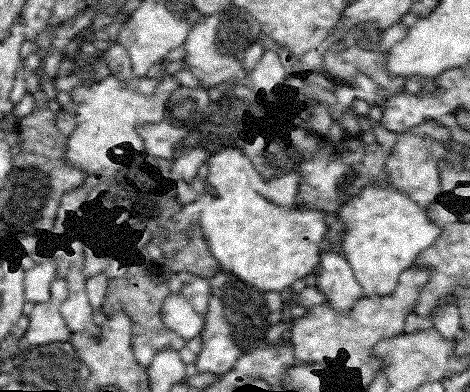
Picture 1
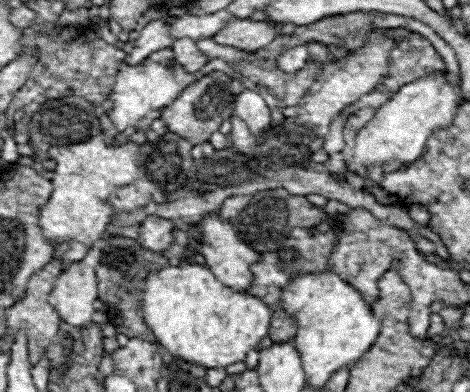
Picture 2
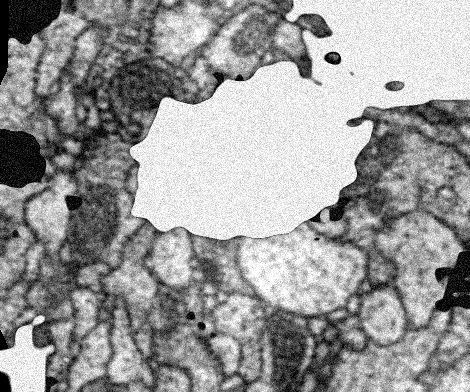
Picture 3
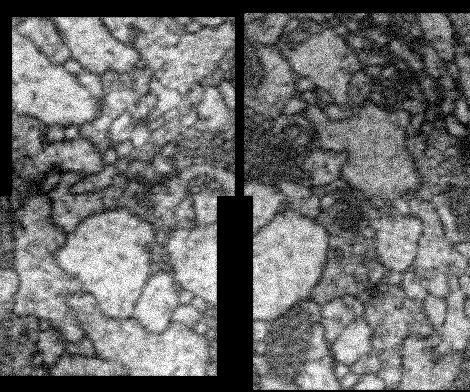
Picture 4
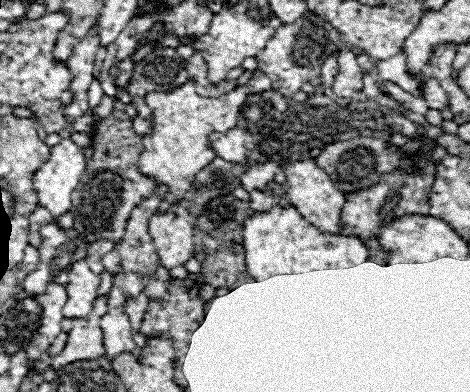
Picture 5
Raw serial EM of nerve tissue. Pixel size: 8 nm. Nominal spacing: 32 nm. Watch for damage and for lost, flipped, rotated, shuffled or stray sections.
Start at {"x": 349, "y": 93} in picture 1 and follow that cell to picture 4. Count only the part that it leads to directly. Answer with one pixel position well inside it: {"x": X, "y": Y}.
{"x": 139, "y": 136}

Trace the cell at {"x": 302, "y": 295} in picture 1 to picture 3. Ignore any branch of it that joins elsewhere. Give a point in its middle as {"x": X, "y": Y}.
{"x": 347, "y": 330}

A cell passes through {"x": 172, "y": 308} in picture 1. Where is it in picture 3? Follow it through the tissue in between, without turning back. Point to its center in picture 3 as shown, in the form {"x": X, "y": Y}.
{"x": 229, "y": 351}

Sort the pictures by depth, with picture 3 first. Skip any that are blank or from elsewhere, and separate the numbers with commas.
3, 2, 5, 4, 1

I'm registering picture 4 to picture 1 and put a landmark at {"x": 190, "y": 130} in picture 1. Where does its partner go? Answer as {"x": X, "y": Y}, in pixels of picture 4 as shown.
{"x": 291, "y": 159}

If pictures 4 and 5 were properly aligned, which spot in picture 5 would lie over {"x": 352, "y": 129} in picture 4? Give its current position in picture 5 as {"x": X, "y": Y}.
{"x": 206, "y": 107}

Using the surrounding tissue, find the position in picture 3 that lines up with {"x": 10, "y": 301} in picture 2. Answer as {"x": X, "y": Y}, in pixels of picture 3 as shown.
{"x": 107, "y": 267}

